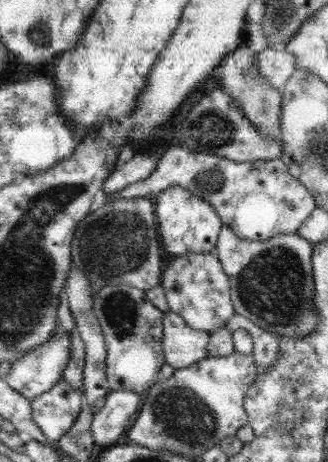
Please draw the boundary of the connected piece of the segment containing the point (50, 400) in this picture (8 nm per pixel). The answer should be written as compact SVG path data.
M60 380L52 389L30 402L33 422L52 444L69 431L80 415L81 392Z

